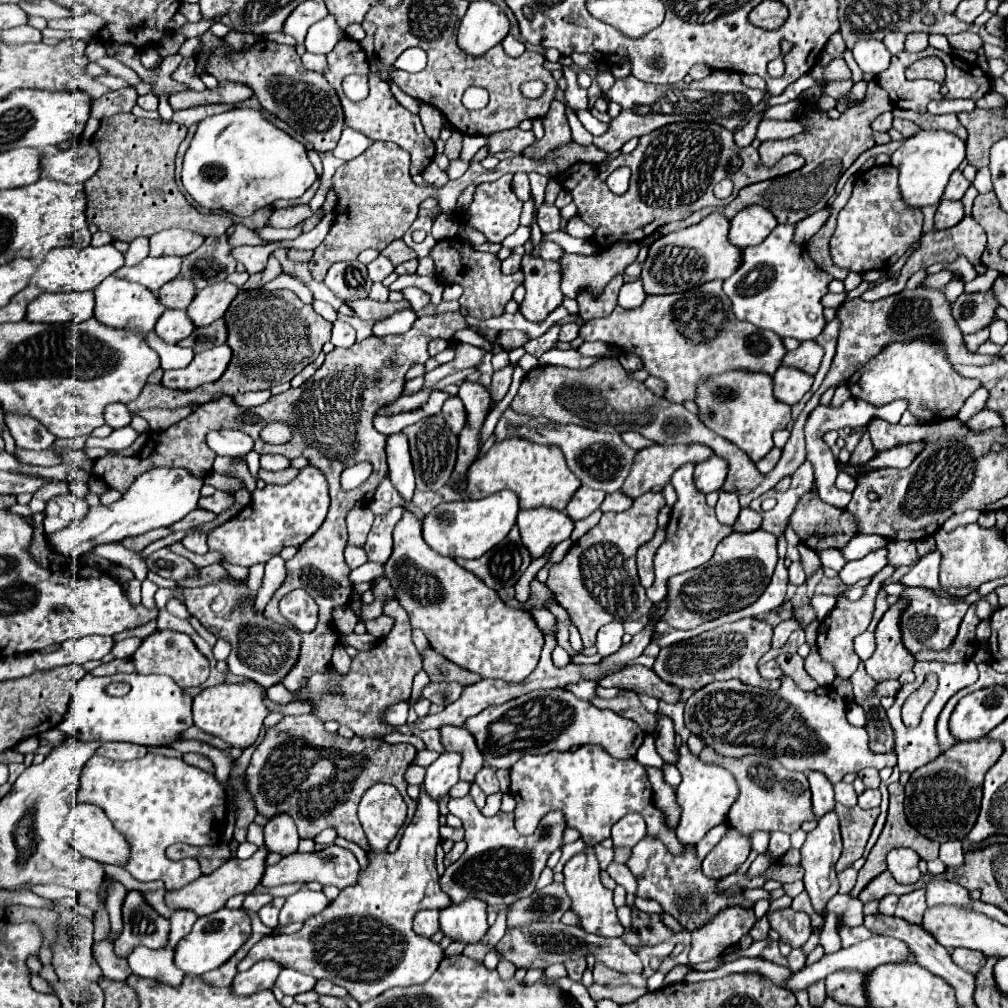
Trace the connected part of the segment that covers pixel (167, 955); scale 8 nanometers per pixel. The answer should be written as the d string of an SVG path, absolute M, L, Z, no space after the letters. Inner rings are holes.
M137 946L131 952L131 956L127 956L127 962L129 962L133 974L163 982L173 988L179 988L185 978L185 974L173 964L173 950L171 948L149 950L145 946Z

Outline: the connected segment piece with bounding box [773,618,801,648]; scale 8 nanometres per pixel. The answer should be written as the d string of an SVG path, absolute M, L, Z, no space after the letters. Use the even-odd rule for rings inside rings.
M789 618L789 620L781 622L781 624L777 624L777 626L773 628L773 648L783 646L783 644L787 642L789 634L791 634L793 630L797 630L797 628L801 628L801 626L795 618Z

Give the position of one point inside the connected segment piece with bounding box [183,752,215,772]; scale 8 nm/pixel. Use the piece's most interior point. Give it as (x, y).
(199, 760)

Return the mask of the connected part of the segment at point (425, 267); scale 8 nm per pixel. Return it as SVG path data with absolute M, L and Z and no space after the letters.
M430 256L418 259L417 274L421 276L435 276L434 261Z

